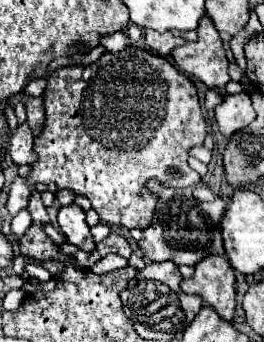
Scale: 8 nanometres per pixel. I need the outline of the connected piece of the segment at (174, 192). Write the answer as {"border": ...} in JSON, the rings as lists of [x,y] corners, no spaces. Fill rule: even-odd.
{"border":[[[150,180],[146,186],[160,196],[152,224],[142,232],[142,240],[138,242],[148,260],[152,262],[170,260],[178,266],[180,264],[194,266],[208,254],[224,254],[220,218],[226,208],[226,202],[222,198],[214,198],[214,202],[200,204],[194,200],[192,188],[162,188],[156,180]]]}

